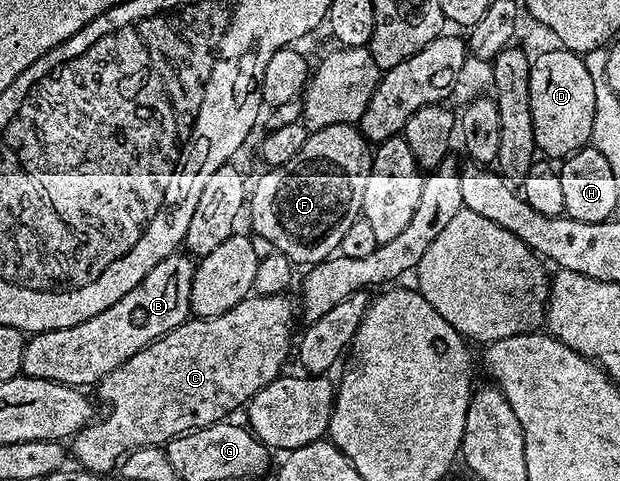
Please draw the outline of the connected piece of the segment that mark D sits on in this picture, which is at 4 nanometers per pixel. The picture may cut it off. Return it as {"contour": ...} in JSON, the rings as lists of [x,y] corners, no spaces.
{"contour":[[[564,46],[556,47],[550,52],[539,53],[532,61],[529,76],[531,121],[534,123],[536,151],[549,158],[564,158],[575,154],[591,141],[591,126],[595,123],[595,82],[578,53],[571,52]]]}

